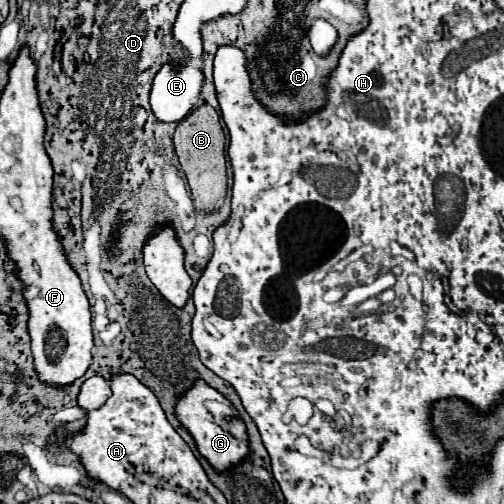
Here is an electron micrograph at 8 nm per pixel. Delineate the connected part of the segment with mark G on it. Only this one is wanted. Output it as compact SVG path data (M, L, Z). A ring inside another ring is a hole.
M198 379L182 399L176 403L176 417L186 427L186 431L194 437L196 447L200 455L216 469L216 471L226 471L226 467L234 467L234 463L242 463L246 455L250 455L250 443L246 439L246 425L242 419L238 419L237 410L230 401L220 393L214 391L204 380ZM221 416L224 417L221 421ZM231 418L232 419L226 419ZM220 421L220 423L216 423Z

